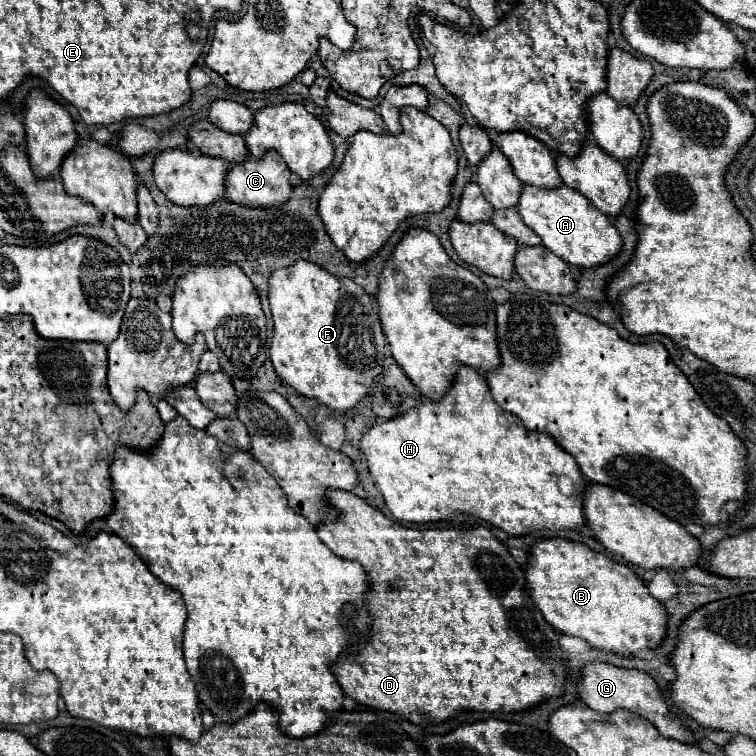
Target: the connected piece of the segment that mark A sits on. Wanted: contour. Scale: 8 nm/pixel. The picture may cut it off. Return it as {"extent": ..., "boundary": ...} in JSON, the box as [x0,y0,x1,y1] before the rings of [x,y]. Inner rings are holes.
{"extent":[516,185,622,269],"boundary":[[[524,185],[516,209],[526,225],[538,233],[546,249],[578,269],[594,269],[604,265],[622,249],[622,239],[614,223],[610,223],[610,219],[600,213],[582,193],[576,193],[576,189],[568,185],[560,185],[560,189],[536,189],[532,185]]]}

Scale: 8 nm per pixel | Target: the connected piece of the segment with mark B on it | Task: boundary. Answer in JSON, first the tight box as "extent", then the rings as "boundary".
{"extent":[526,539,668,657],"boundary":[[[544,539],[532,547],[528,565],[526,565],[528,593],[536,601],[544,619],[560,633],[570,637],[584,639],[592,649],[602,653],[614,653],[622,657],[632,657],[642,649],[656,649],[666,637],[668,629],[668,611],[664,605],[654,599],[646,583],[626,565],[612,561],[610,557],[592,551],[584,543],[568,539]]]}

